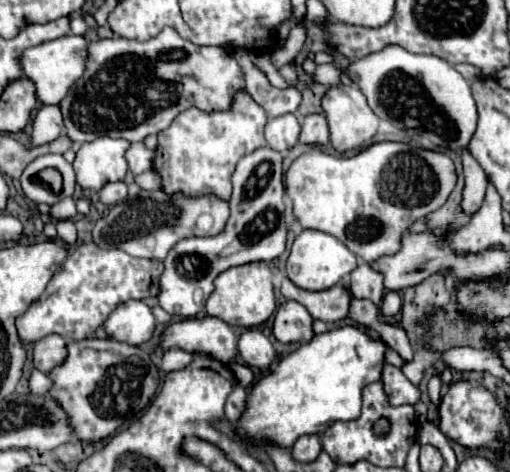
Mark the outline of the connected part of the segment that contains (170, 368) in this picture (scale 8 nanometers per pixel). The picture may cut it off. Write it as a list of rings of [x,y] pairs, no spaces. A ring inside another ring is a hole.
[[[172,348],[172,350],[166,350],[166,352],[164,352],[164,356],[162,356],[162,366],[160,366],[160,368],[162,368],[164,372],[174,372],[174,370],[186,368],[190,362],[192,362],[192,354],[190,354],[190,352]]]

